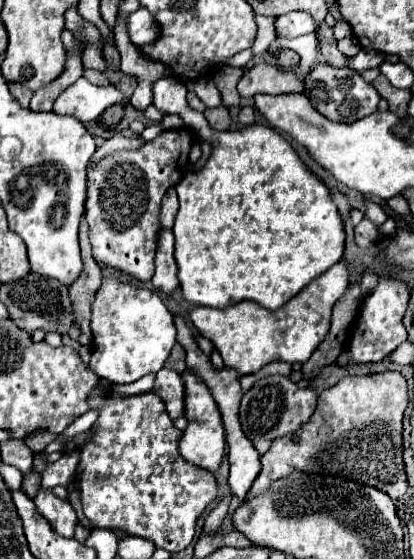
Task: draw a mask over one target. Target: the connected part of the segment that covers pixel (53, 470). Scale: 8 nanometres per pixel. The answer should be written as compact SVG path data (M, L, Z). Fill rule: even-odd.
M54 442L50 444L46 450L36 452L34 454L34 472L40 476L40 486L42 490L52 490L54 486L66 486L72 476L74 476L74 468L78 464L78 452L72 454L62 454L60 460L56 462L48 462L46 456L52 450L60 450L60 446Z

